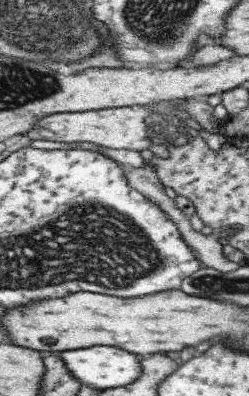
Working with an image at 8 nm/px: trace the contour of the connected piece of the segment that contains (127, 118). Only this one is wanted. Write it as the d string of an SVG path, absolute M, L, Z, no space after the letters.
M141 105L83 111L81 113L57 113L45 116L45 119L41 119L37 123L37 127L26 135L31 140L55 141L71 145L87 142L103 148L129 149L139 152L142 149L147 149L151 143L143 135L143 119L149 115L151 113L147 109L143 109Z

